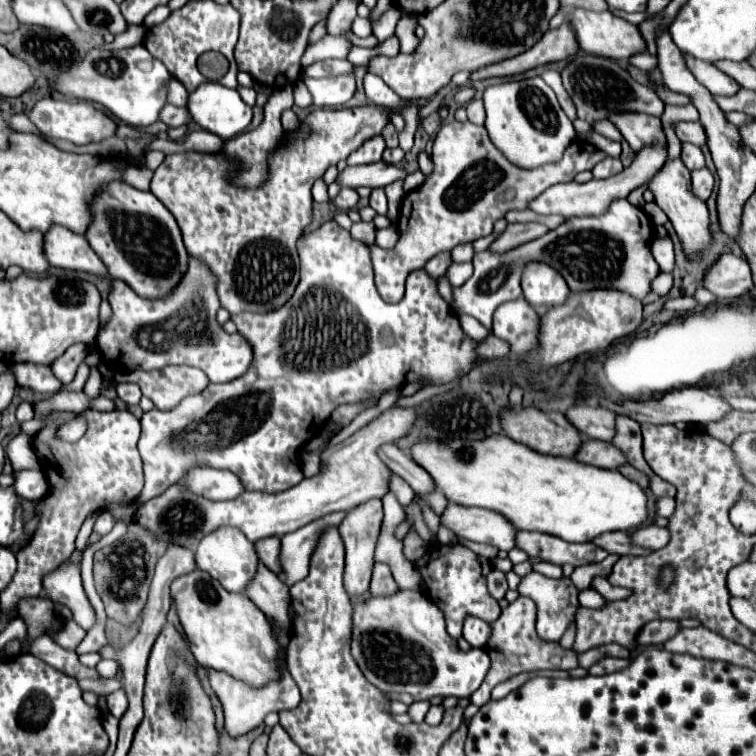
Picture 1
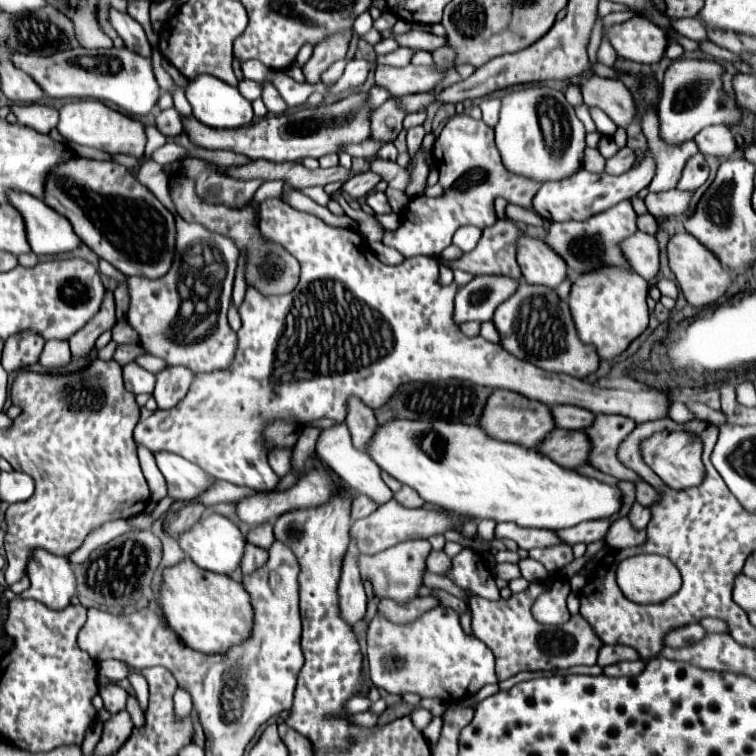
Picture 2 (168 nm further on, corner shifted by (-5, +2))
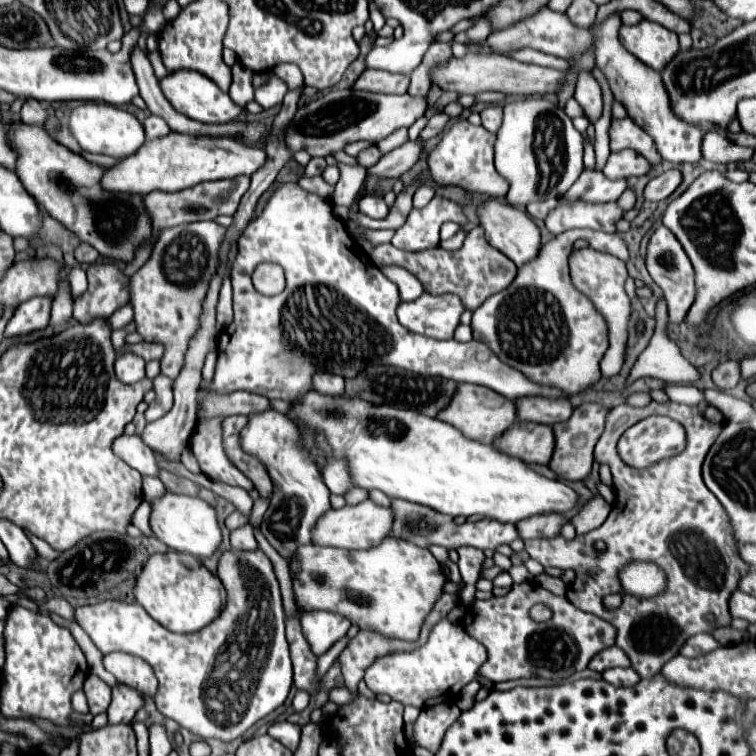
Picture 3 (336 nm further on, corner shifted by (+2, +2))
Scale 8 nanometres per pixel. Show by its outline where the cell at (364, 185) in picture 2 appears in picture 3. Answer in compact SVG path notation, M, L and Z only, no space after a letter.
M422 139L406 141L404 145L396 147L388 155L384 155L372 169L368 169L368 175L374 179L386 179L386 177L400 177L408 169L416 165L422 153Z

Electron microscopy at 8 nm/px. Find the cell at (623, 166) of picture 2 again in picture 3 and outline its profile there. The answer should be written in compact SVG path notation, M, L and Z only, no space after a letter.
M618 151L618 153L610 153L608 163L604 167L604 175L608 179L628 179L628 177L642 177L648 175L650 171L650 163L634 151Z

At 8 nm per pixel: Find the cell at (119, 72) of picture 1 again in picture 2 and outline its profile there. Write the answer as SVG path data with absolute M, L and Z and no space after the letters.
M77 47L53 57L29 57L15 53L13 63L25 69L41 89L55 99L99 99L117 105L127 115L149 115L159 101L159 83L155 79L151 57L129 49L85 49Z

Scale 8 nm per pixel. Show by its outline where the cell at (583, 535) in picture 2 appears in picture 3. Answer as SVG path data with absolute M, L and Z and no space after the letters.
M540 513L540 515L532 515L526 517L522 521L518 521L514 527L518 531L520 539L532 539L532 537L552 537L560 533L560 525L566 523L568 519L556 515L556 513Z

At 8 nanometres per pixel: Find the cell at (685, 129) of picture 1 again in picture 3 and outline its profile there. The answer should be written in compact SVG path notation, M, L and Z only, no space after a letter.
M704 133L702 155L704 155L704 159L708 159L712 163L726 165L726 163L748 161L754 155L754 149L730 143L726 137L722 137L718 133Z

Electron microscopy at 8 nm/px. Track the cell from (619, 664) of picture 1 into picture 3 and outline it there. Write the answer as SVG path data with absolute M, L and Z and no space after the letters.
M620 667L608 669L608 671L602 673L602 677L604 677L604 681L608 681L614 687L634 687L640 681L640 675L632 667L628 667L628 669L620 669Z

